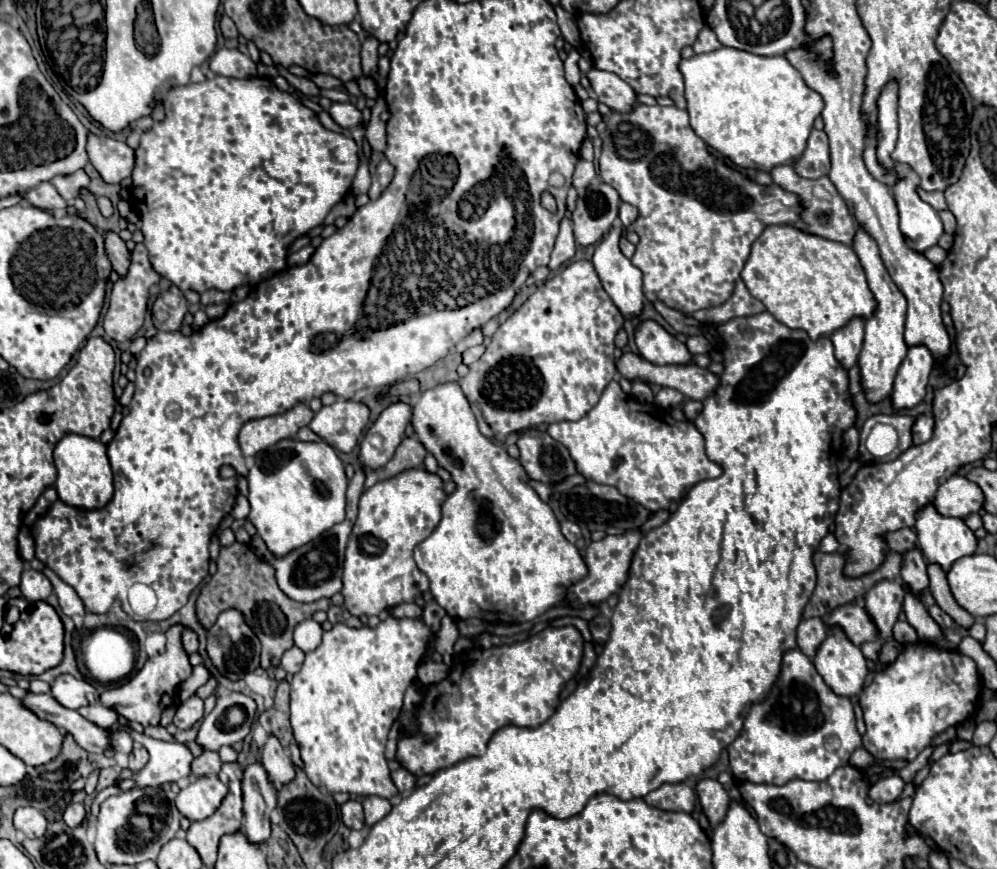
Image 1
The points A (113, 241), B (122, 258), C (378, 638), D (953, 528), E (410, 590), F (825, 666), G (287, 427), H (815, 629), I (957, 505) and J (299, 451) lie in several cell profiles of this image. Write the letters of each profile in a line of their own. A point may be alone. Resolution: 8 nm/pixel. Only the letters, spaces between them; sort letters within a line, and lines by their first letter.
A B
C
D
E
F
G
H
I
J

